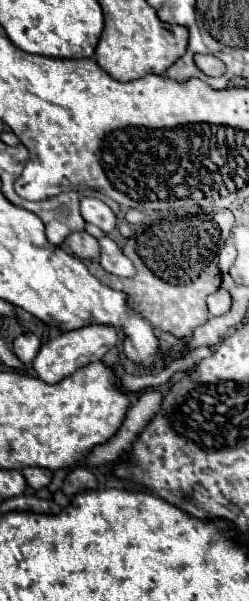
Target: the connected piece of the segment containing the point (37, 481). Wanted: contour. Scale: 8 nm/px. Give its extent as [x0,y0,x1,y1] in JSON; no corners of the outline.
[21,467,51,491]

